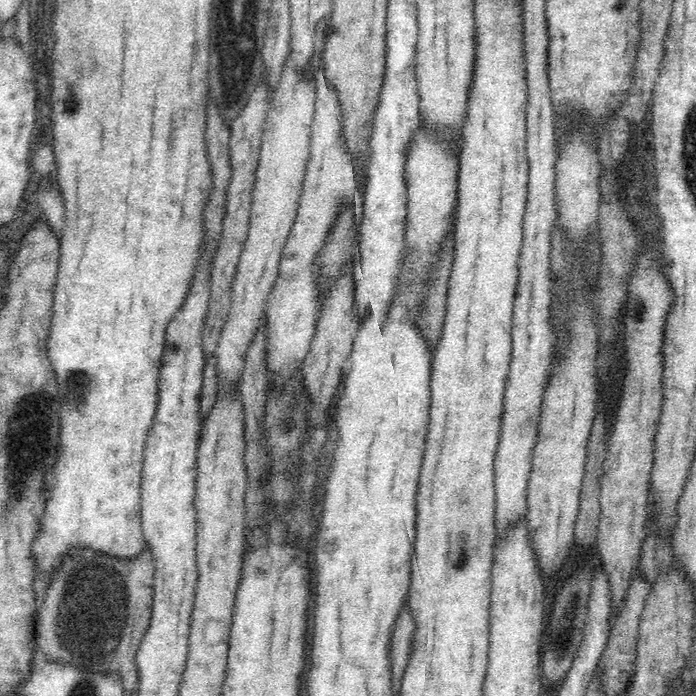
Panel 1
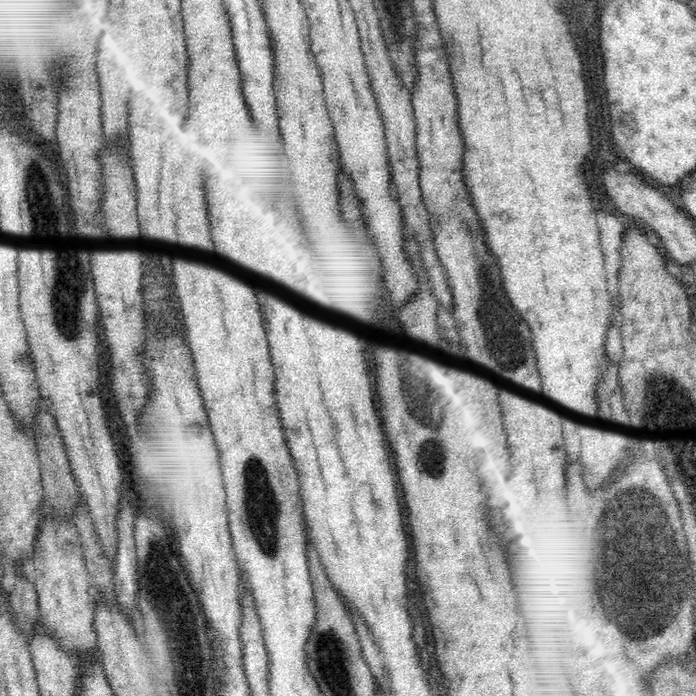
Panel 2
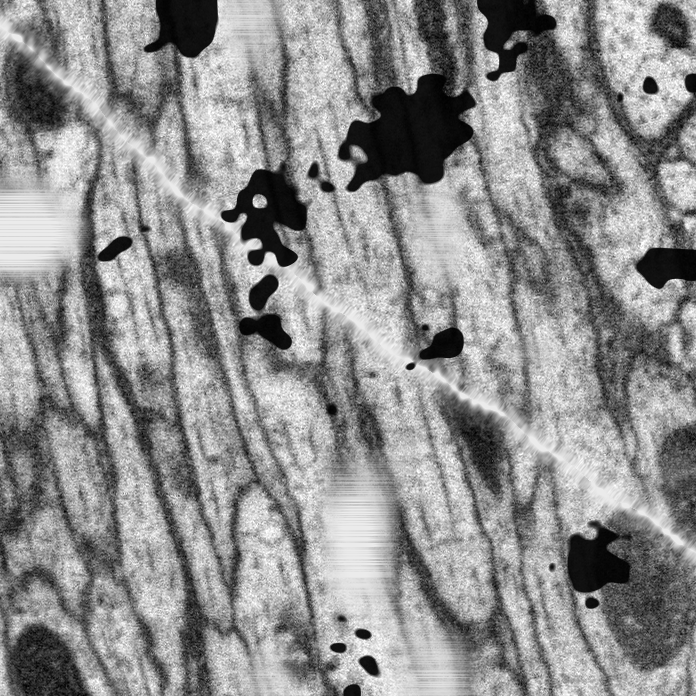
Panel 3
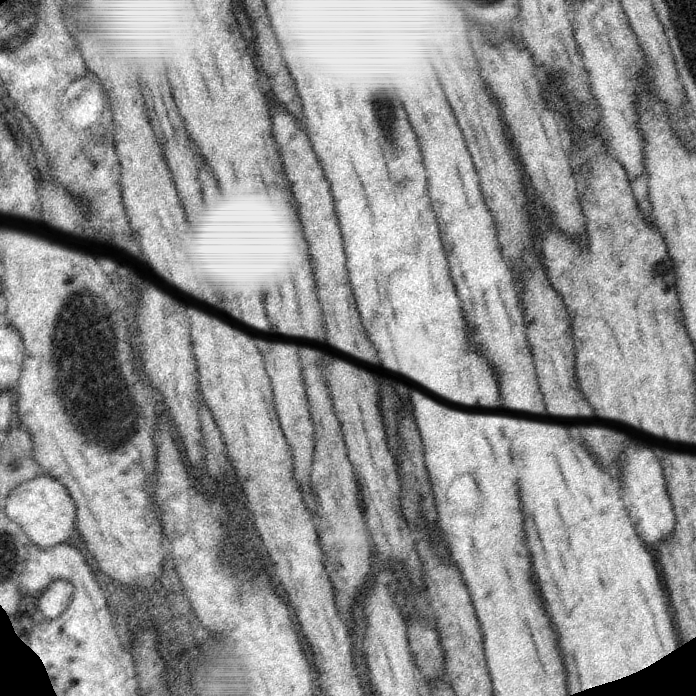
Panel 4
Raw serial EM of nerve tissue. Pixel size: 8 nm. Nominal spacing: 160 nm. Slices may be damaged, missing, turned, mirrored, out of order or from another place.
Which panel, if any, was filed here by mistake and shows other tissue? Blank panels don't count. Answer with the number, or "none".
none

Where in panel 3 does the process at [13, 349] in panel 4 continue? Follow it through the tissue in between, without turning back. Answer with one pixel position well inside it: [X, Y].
[680, 184]

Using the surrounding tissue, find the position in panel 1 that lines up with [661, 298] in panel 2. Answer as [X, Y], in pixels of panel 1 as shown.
[22, 328]

